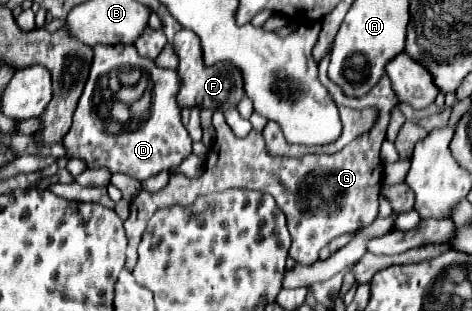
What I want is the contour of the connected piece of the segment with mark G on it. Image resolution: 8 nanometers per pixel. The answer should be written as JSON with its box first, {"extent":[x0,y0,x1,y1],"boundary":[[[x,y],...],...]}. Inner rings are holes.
{"extent":[125,56,399,270],"boundary":[[[326,56],[319,62],[319,80],[331,92],[336,105],[357,108],[357,110],[377,108],[377,126],[373,126],[373,130],[361,134],[361,138],[355,138],[353,142],[349,142],[349,146],[345,146],[343,150],[335,154],[309,154],[303,158],[283,158],[283,156],[271,156],[267,152],[261,132],[251,130],[245,138],[237,138],[233,130],[227,126],[223,112],[217,110],[213,114],[213,126],[217,132],[213,144],[221,149],[207,160],[207,170],[199,178],[173,174],[169,184],[163,190],[153,194],[143,190],[131,200],[129,218],[125,220],[125,230],[129,238],[127,262],[125,262],[127,270],[133,270],[137,262],[137,244],[141,240],[141,232],[145,230],[155,210],[173,206],[173,204],[189,206],[197,196],[225,190],[225,188],[261,190],[275,198],[277,206],[287,216],[287,226],[293,238],[289,256],[297,264],[317,262],[319,250],[327,246],[331,240],[335,240],[337,236],[345,232],[355,232],[377,218],[379,190],[381,190],[381,176],[383,176],[383,162],[379,158],[379,148],[381,148],[381,142],[385,140],[389,112],[399,102],[387,76],[383,76],[381,82],[377,82],[377,86],[373,86],[373,90],[365,94],[365,98],[345,98],[345,92],[327,76],[329,64],[330,56]]]}

